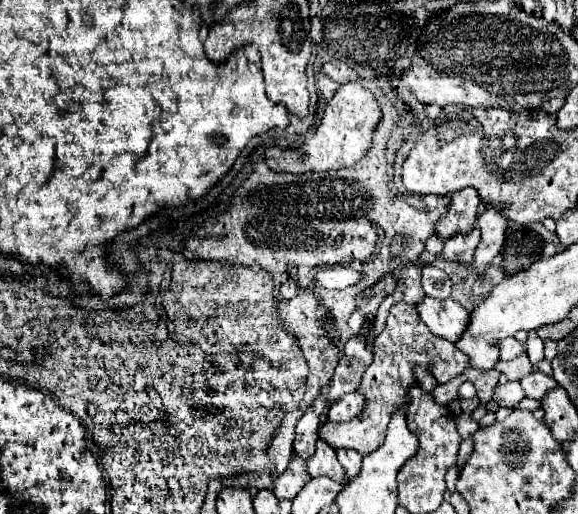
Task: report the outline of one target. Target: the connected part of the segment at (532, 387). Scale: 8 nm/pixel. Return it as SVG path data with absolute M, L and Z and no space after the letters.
M539 370L529 374L529 376L525 376L521 380L521 386L527 392L527 398L537 398L537 400L541 400L547 392L551 392L551 388L557 388L555 378L547 376L547 374L539 372Z

